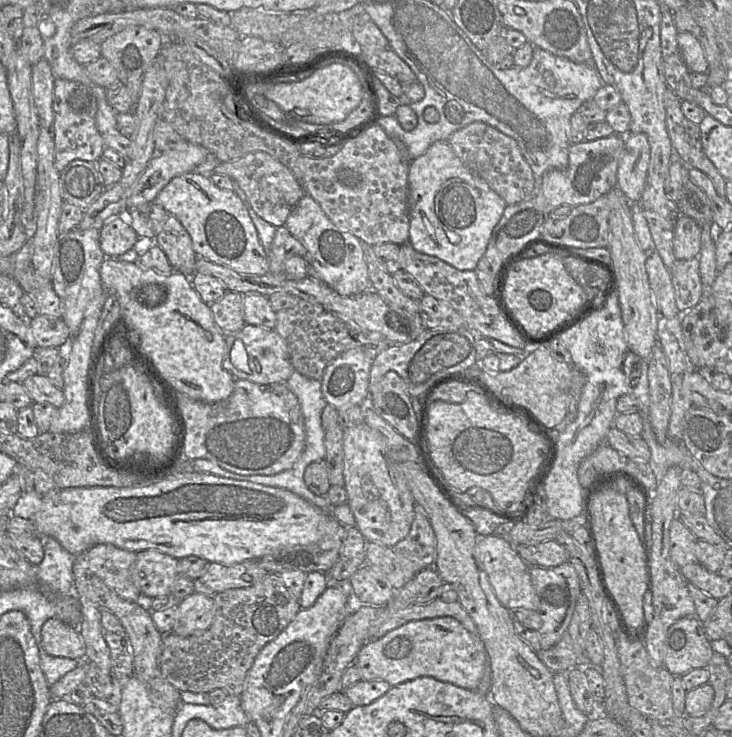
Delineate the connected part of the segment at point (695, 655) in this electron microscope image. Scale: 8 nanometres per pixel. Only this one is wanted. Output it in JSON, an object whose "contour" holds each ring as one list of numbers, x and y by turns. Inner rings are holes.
{"contour":[[684,617,674,622,665,639,663,666,675,677,700,668,707,668,712,659,711,640,707,637,703,622,696,617]]}

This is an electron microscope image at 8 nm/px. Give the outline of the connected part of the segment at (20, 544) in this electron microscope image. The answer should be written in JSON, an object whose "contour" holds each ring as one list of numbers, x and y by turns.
{"contour":[[10,516,7,535,12,547,18,551,31,565,39,565,44,558,42,538,36,534,30,520]]}

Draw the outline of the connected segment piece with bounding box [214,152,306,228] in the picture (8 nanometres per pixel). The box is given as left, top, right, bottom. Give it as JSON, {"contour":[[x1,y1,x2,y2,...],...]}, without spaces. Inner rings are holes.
{"contour":[[253,152,230,161,219,162,214,173,236,180,255,213,276,228,284,226,289,214,306,194,293,173,277,159,265,152]]}

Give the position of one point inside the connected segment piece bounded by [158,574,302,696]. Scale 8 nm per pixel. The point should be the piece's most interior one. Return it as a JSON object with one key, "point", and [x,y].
{"point":[246,619]}

